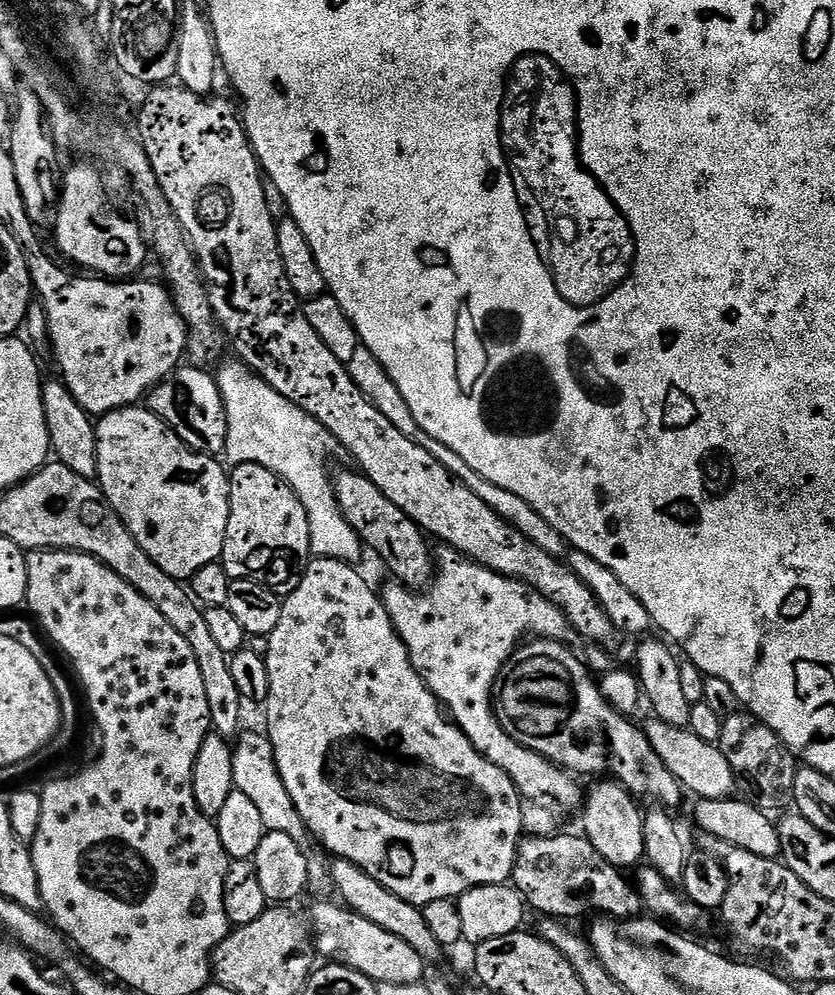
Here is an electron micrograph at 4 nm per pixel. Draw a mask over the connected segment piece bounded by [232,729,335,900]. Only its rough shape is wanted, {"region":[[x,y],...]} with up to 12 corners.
{"region":[[265,733],[235,739],[235,791],[253,799],[267,833],[288,834],[306,857],[309,893],[335,893],[314,845],[278,774]]}

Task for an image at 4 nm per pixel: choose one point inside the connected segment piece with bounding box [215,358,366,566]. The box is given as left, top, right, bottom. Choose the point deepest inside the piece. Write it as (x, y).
(264, 428)

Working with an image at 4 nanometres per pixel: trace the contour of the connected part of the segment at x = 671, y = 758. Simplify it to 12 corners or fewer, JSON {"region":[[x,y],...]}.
{"region":[[655,718],[642,727],[685,793],[727,800],[738,781],[719,744]]}

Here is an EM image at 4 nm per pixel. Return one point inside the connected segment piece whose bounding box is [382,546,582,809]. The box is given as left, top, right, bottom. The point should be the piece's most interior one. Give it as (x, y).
(459, 632)

